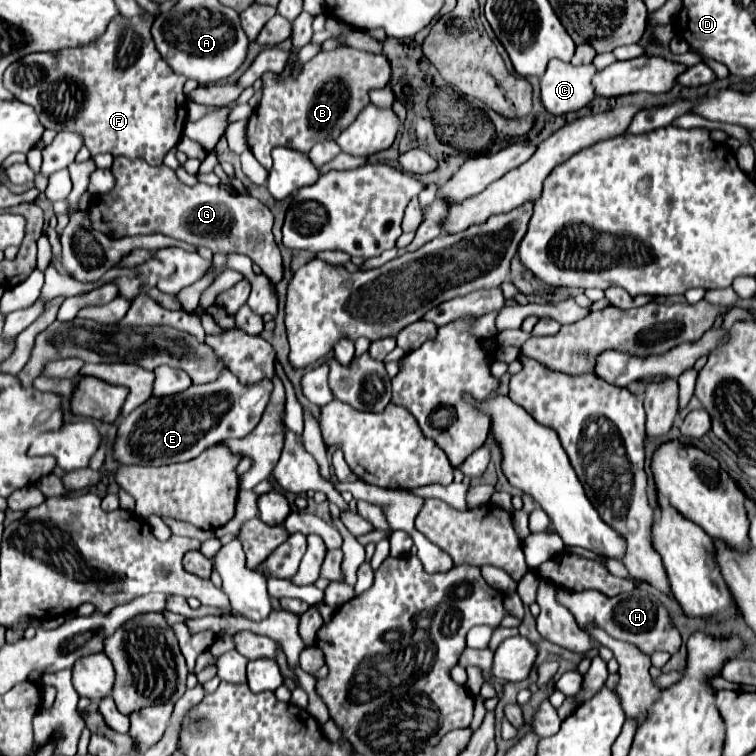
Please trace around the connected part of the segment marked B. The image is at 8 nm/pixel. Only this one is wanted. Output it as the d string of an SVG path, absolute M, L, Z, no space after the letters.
M337 47L333 51L317 53L309 63L305 63L301 75L297 79L289 77L283 83L275 83L271 73L263 75L263 99L255 109L255 117L249 119L247 143L257 161L271 169L271 149L277 145L297 149L307 153L319 139L337 139L343 129L347 129L369 105L369 91L383 89L391 79L391 65L385 55L375 55L369 51L359 51L353 47Z

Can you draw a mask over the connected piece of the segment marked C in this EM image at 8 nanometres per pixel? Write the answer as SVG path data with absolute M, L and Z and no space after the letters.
M559 59L549 61L547 71L541 77L541 105L551 115L563 115L579 111L595 97L591 79L595 75L593 65L571 65Z

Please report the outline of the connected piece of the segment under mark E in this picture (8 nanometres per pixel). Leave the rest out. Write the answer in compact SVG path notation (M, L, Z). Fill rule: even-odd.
M227 367L211 383L191 385L187 391L169 397L149 397L149 401L121 421L113 443L115 459L123 465L169 465L191 461L201 455L205 447L229 437L241 439L251 433L263 417L269 397L271 379L243 385Z

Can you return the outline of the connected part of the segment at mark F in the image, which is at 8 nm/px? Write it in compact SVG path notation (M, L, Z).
M123 15L115 17L107 31L99 37L99 41L87 47L63 49L59 53L31 53L23 59L9 65L5 71L3 83L5 87L19 99L35 107L41 123L47 129L69 129L83 133L85 145L91 155L111 153L125 157L141 157L149 165L161 165L163 157L177 147L183 127L187 121L187 99L183 95L185 77L177 75L167 61L159 55L153 37L151 37L151 21L153 15L127 19Z

